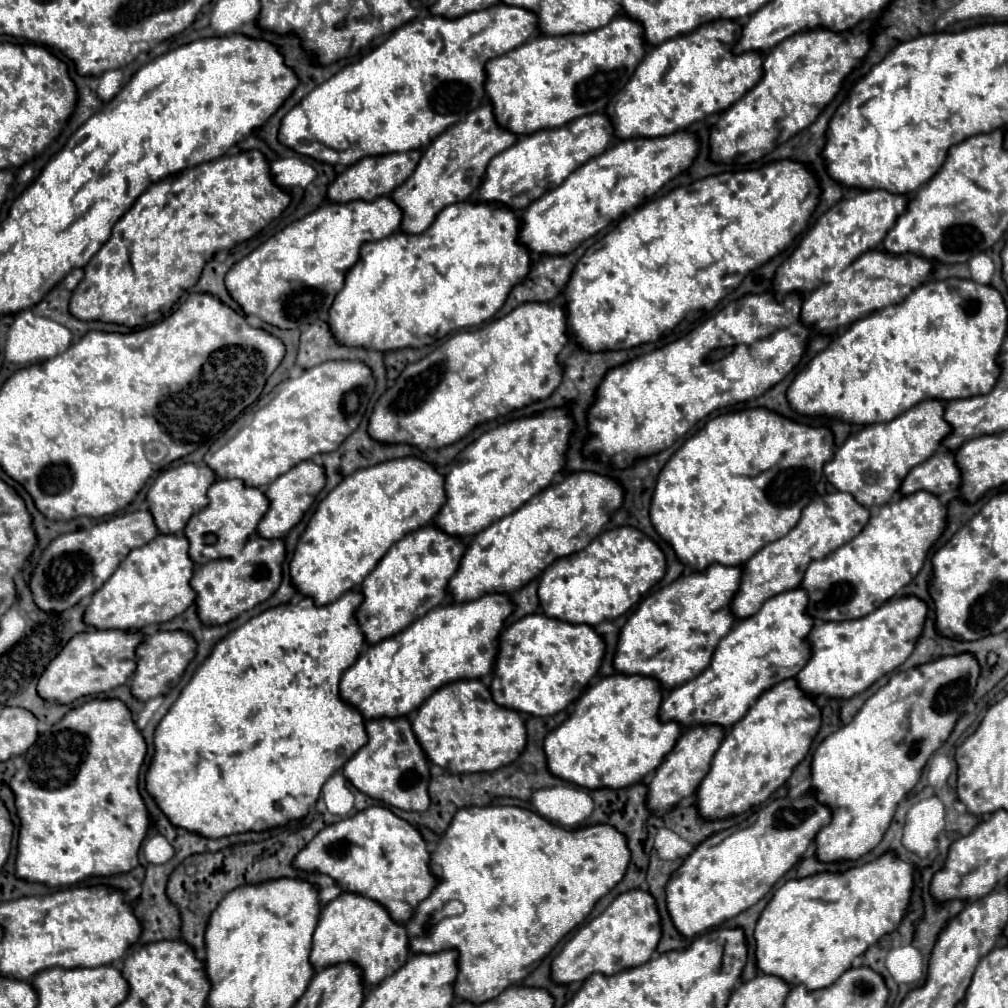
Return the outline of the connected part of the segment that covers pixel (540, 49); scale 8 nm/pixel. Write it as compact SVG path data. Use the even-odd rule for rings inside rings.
M618 14L608 26L586 34L534 36L526 44L486 64L486 94L492 102L498 124L514 134L532 134L536 130L558 128L574 118L604 112L610 100L622 92L626 80L634 74L634 68L638 68L638 60L642 60L644 52L644 28L638 20L632 20L626 14Z

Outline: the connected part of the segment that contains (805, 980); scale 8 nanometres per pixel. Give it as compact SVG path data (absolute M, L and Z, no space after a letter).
M886 850L864 866L850 868L846 872L818 872L806 878L788 880L776 890L768 906L764 908L756 924L756 958L758 968L764 974L774 974L786 980L790 986L804 984L808 990L818 990L834 984L842 972L852 966L852 960L862 956L868 946L882 936L894 932L900 920L906 916L914 888L914 864L902 860L894 850Z

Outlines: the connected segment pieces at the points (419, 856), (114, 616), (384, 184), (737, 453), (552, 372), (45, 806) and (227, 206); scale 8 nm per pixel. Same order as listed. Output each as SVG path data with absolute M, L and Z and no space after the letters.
M370 806L352 818L326 826L294 858L294 866L308 872L324 872L342 888L380 902L400 924L414 916L418 904L438 884L430 870L430 852L422 834L384 806Z
M158 534L146 546L134 548L118 566L114 576L94 592L84 622L96 628L120 630L142 630L152 622L166 622L194 604L196 592L190 586L192 576L194 564L190 564L190 556L186 556L186 536Z
M408 150L400 154L384 154L384 156L368 156L360 162L348 166L328 188L328 198L334 202L350 202L350 200L374 200L376 196L390 196L394 188L398 188L418 166L422 158L420 150Z
M768 408L720 414L688 438L660 472L650 506L652 524L658 534L672 544L676 556L694 570L704 570L716 562L742 566L762 546L780 540L794 528L802 510L814 496L814 488L824 474L824 464L834 456L834 448L830 428L810 428Z
M546 302L520 304L504 318L492 320L482 328L456 332L434 352L404 368L394 386L390 386L376 402L368 432L378 442L408 442L420 450L454 444L480 422L494 420L512 410L524 408L530 402L548 398L562 382L562 366L558 362L558 354L564 350L568 340L570 328L566 320L566 304L550 306Z
M92 698L72 708L52 726L52 732L42 734L28 750L24 766L10 780L22 822L16 874L28 882L42 882L46 886L72 886L90 876L132 870L138 864L138 850L150 826L150 816L146 816L146 804L138 790L144 758L146 742L132 720L130 708L118 698Z
M248 150L248 152L240 152L236 156L222 156L218 160L212 160L212 162L204 162L204 164L198 164L194 168L186 168L186 172L178 172L174 176L168 176L166 180L158 182L158 184L152 184L136 202L134 206L114 224L112 228L112 236L110 240L92 256L92 260L84 266L84 280L76 286L76 290L72 292L72 298L70 298L70 312L78 318L78 320L102 320L102 322L116 322L116 324L126 324L130 328L134 326L142 326L142 324L154 324L158 320L164 318L164 314L174 306L174 302L182 296L182 292L190 286L194 286L200 278L200 272L204 268L204 264L216 254L216 252L222 252L222 250L230 250L234 248L236 244L256 236L262 228L266 228L272 220L276 220L290 204L290 194L284 192L278 184L274 184L274 178L270 174L270 162L266 160L266 156L260 152L260 150Z

